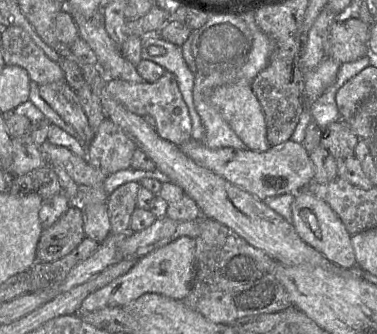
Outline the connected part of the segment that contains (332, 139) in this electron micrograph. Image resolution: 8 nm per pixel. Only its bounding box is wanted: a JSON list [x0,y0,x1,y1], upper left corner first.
[321,120,359,159]

